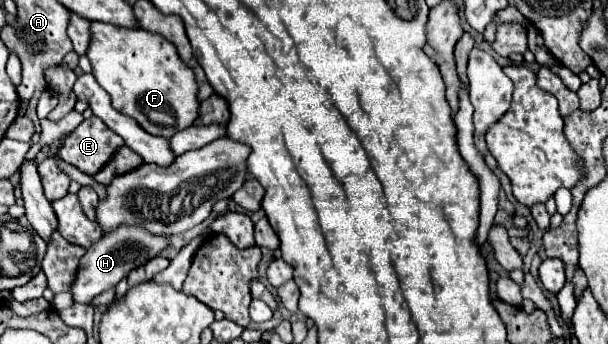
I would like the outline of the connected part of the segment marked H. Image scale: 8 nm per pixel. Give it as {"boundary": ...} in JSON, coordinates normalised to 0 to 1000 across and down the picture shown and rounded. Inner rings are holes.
{"boundary":[[[194,660],[184,677],[171,677],[171,689],[138,735],[138,747],[132,753],[128,788],[122,799],[122,817],[112,834],[112,846],[122,863],[122,881],[148,881],[168,846],[194,828],[194,817],[207,805],[211,788],[240,765],[240,753],[263,741],[263,730],[273,712],[276,701],[270,683],[247,683],[243,672],[234,672],[227,660]]]}

